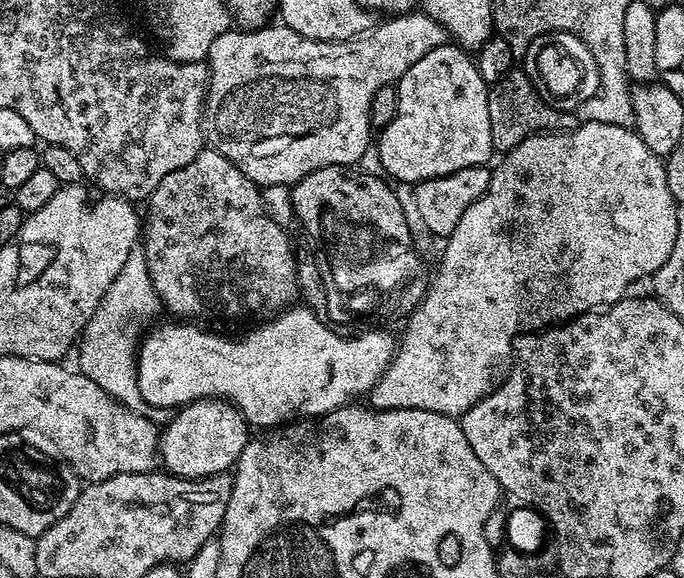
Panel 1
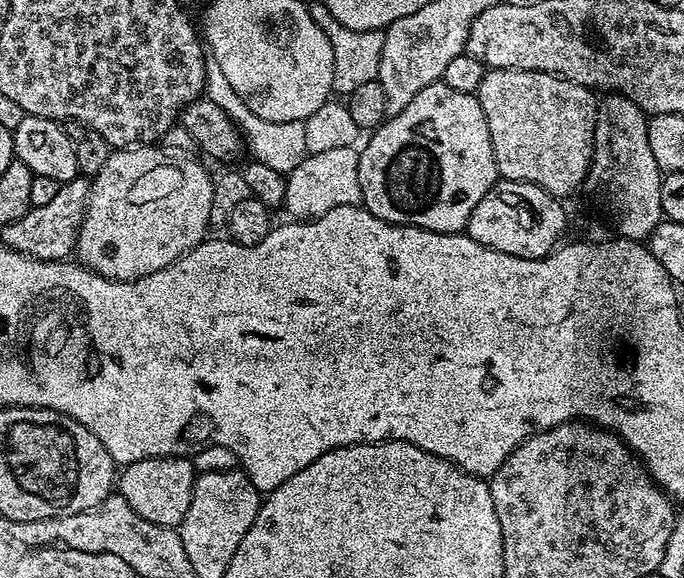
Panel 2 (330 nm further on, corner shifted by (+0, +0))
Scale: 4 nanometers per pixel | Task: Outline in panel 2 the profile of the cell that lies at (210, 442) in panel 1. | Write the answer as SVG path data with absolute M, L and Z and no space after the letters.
M145 456L133 464L123 465L118 476L118 494L134 510L134 514L142 514L146 522L154 522L158 526L176 528L186 518L186 510L190 510L192 487L198 475L197 469L192 469L193 461L183 456Z

